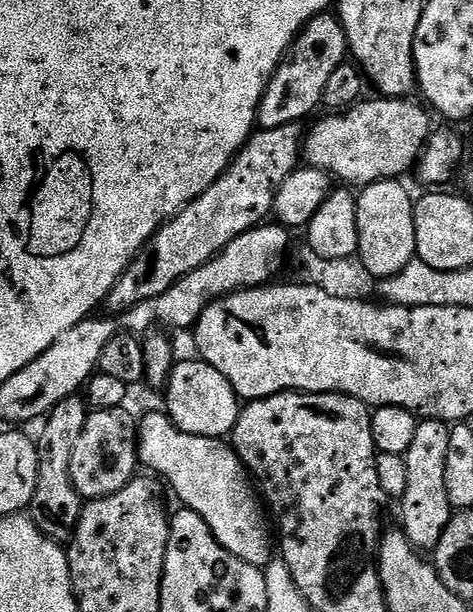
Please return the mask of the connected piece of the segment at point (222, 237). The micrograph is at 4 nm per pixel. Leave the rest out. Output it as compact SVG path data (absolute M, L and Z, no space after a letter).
M300 123L282 125L278 129L256 129L248 136L247 143L232 157L231 163L224 172L201 192L200 196L187 203L179 213L172 216L168 222L161 224L151 238L140 248L134 258L128 263L118 281L110 289L106 298L106 307L116 317L123 316L125 311L138 305L142 301L150 301L162 293L166 293L180 279L185 279L194 269L206 265L237 235L246 233L254 227L259 227L265 222L264 218L272 215L272 205L276 190L290 172L296 170L302 159L302 127Z

